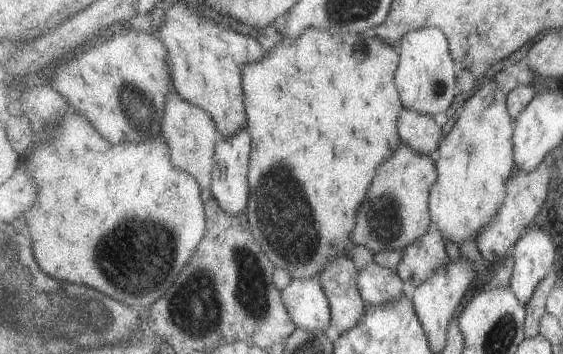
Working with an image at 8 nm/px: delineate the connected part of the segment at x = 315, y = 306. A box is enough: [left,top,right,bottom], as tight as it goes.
[282,279,332,333]

